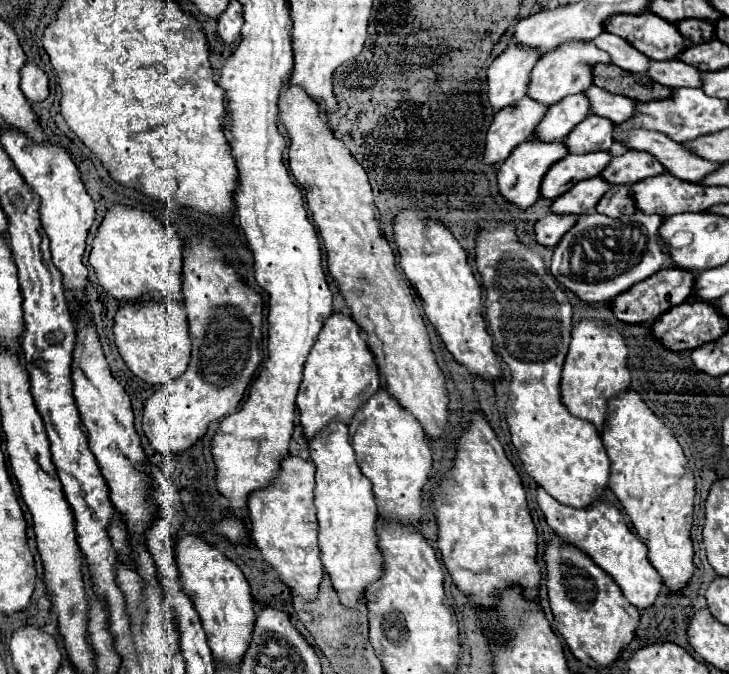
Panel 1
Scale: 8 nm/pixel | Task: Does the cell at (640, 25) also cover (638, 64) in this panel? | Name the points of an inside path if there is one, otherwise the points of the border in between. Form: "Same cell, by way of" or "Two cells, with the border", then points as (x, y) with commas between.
Two cells, with the border (606, 31), (624, 38), (634, 48), (637, 48), (642, 54), (649, 56), (653, 61)

